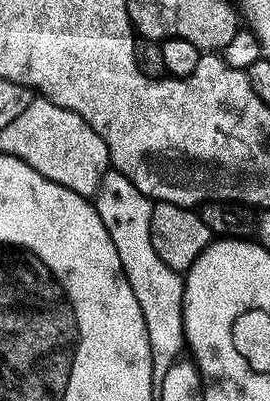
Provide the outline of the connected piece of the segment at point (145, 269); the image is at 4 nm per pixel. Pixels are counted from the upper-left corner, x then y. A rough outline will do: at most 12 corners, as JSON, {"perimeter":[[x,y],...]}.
{"perimeter":[[154,205],[105,220],[145,316],[156,379],[184,357],[185,278],[153,248]]}

